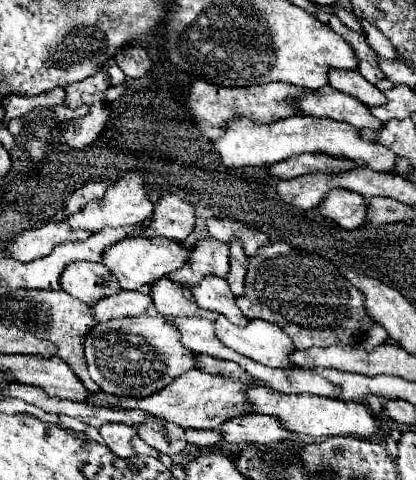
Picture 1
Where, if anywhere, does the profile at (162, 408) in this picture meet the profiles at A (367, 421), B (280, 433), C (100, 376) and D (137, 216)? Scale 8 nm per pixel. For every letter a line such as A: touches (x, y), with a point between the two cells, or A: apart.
A: touches (248, 400)
B: touches (234, 417)
C: touches (148, 395)
D: apart

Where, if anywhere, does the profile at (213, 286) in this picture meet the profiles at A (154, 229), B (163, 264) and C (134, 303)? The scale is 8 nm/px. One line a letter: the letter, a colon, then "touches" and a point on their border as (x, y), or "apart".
A: apart
B: apart
C: apart

